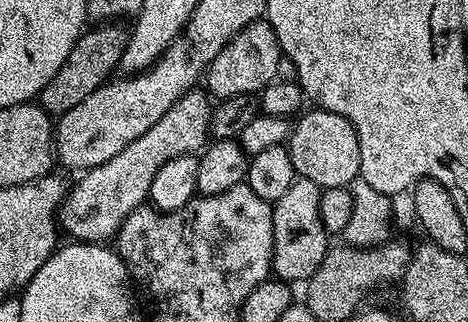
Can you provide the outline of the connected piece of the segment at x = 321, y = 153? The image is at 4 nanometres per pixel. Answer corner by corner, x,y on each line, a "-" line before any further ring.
314,107
313,112
305,110
292,121
287,147
291,162
298,176
307,178
323,188
349,188
354,179
361,175
359,138
353,123
346,116
326,112

